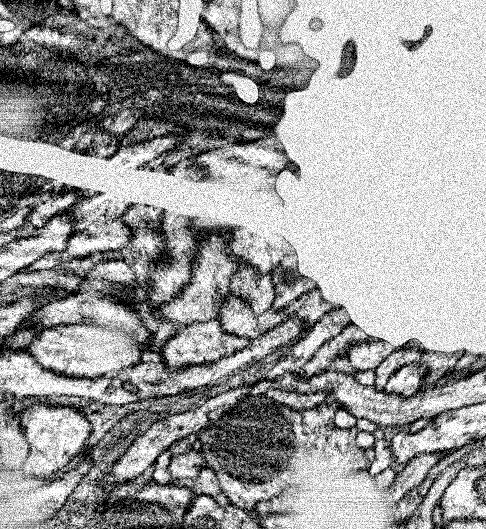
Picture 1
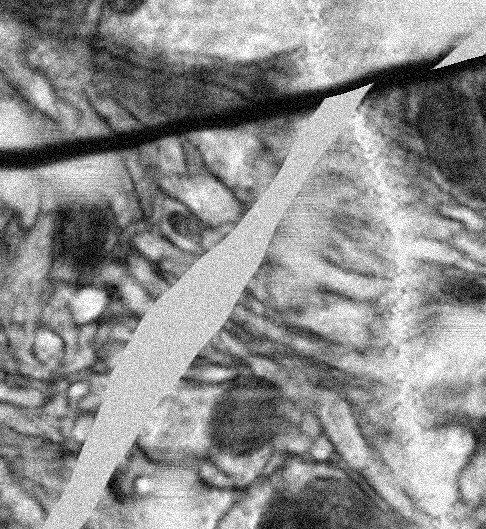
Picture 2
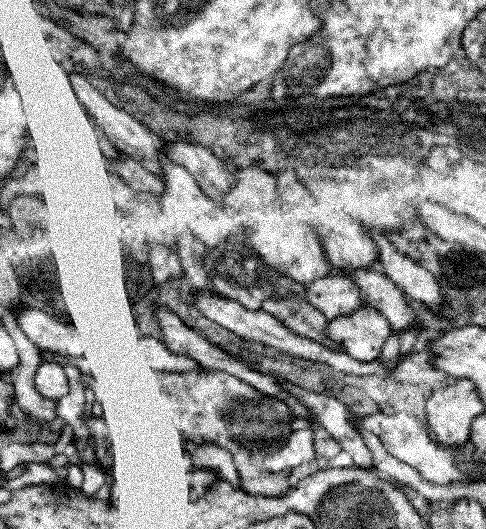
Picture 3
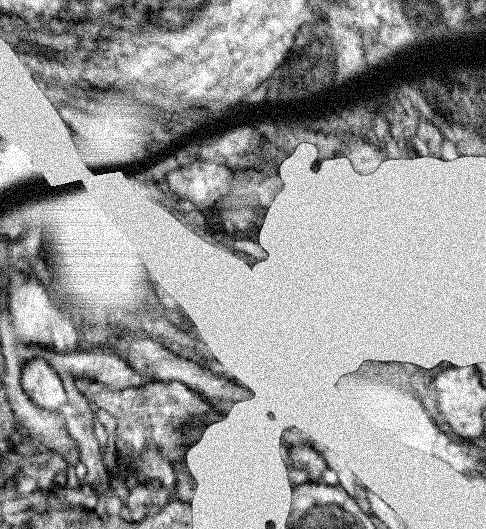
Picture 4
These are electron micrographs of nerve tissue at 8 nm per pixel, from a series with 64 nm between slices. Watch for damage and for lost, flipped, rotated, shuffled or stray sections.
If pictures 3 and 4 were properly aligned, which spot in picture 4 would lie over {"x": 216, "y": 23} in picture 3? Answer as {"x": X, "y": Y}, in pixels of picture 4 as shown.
{"x": 222, "y": 17}

